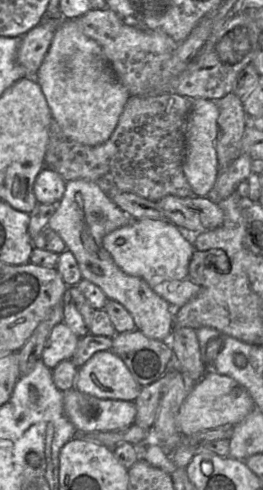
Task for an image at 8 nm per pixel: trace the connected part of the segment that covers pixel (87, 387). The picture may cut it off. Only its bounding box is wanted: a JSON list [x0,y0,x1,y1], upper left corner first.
[74,350,142,401]

